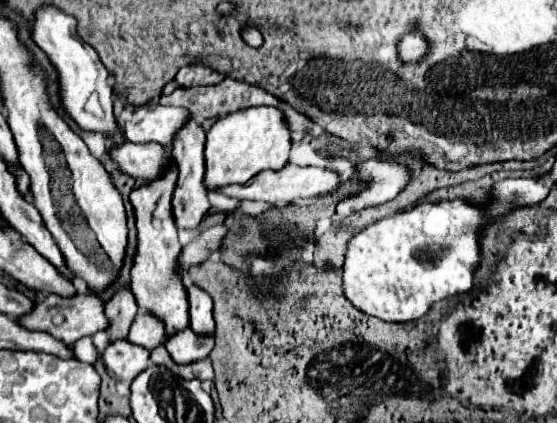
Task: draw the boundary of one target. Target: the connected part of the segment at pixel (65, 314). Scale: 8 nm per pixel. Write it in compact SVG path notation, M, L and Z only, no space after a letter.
M74 279L76 295L74 297L60 297L60 295L48 295L44 301L34 303L32 311L28 315L22 315L16 319L22 327L28 327L30 331L46 331L54 339L64 341L66 345L72 345L80 337L92 335L96 331L104 331L108 327L108 319L104 315L104 303L87 284L81 279Z

